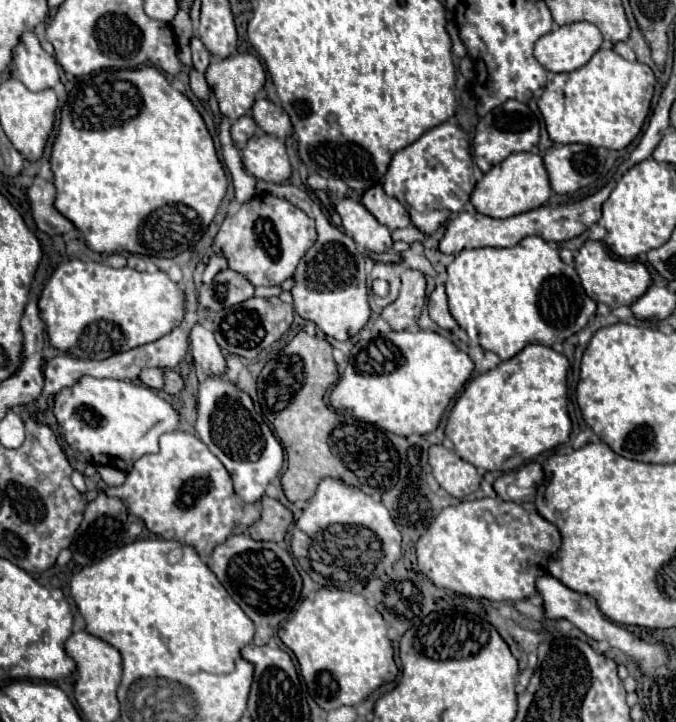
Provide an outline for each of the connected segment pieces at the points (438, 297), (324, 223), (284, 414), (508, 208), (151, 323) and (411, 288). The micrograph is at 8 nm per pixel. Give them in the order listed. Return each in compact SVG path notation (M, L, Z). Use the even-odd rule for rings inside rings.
M437 284L437 288L429 296L429 316L443 330L449 330L451 332L451 330L457 330L459 328L457 322L453 320L453 316L449 314L447 294L445 294L445 286L443 284Z
M257 180L255 184L257 192L267 192L277 198L289 200L297 208L301 208L307 216L311 216L317 222L317 242L313 248L307 250L307 254L301 258L295 274L293 274L293 308L295 312L315 322L327 336L335 340L349 340L355 336L371 318L369 308L369 296L367 296L367 272L365 272L365 258L359 252L357 244L351 236L345 236L339 228L335 228L327 216L321 212L319 204L301 188L291 184L275 184L275 182L263 182Z
M299 332L283 352L269 362L269 368L263 368L257 380L263 412L287 452L287 472L281 484L289 502L311 500L317 484L327 476L339 478L377 498L399 480L399 454L387 434L377 426L327 408L323 396L339 378L331 350L333 346L327 340Z
M517 152L507 156L501 164L493 166L481 182L477 182L471 202L477 208L477 212L493 218L509 218L533 208L543 206L551 196L549 176L543 164L543 158L533 152Z
M73 258L63 262L43 286L39 298L39 312L41 320L47 324L51 346L77 358L103 360L117 352L125 352L141 344L159 340L161 336L169 334L175 326L179 326L185 314L185 292L179 288L179 284L171 282L169 276L161 270L157 270L155 274L137 272L129 266L117 270L101 262L83 262Z
M403 270L399 298L387 308L383 308L381 312L383 320L391 326L391 330L405 330L409 326L415 326L423 310L425 296L427 296L427 282L423 272Z

